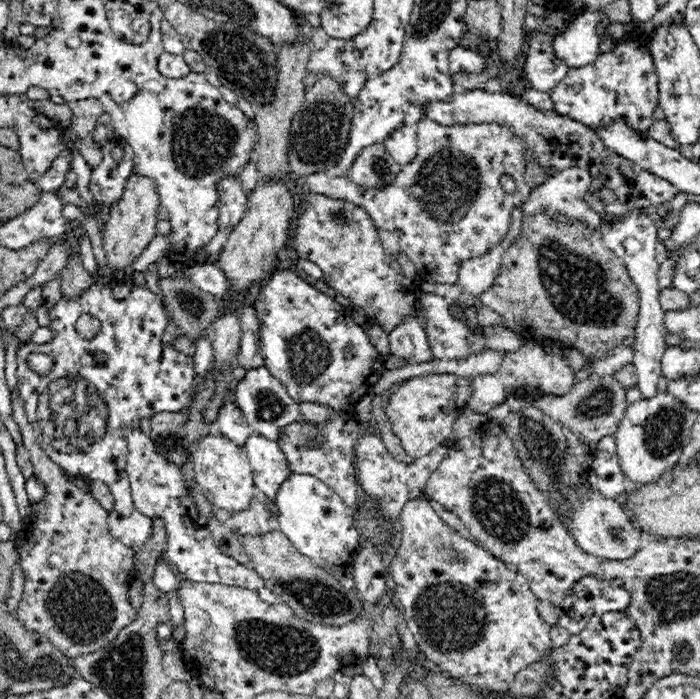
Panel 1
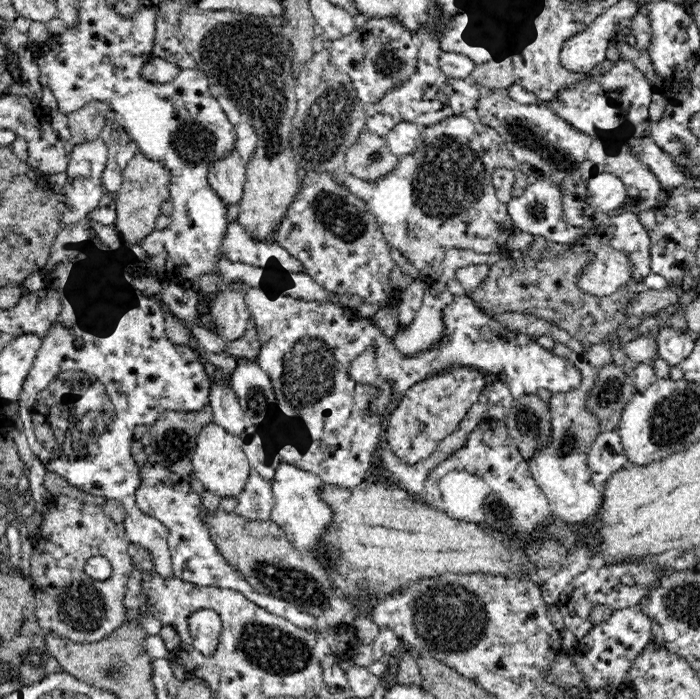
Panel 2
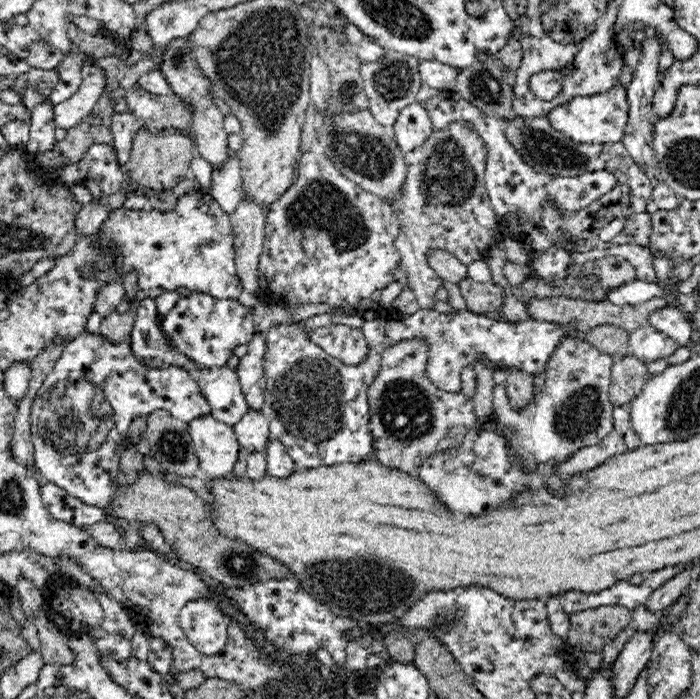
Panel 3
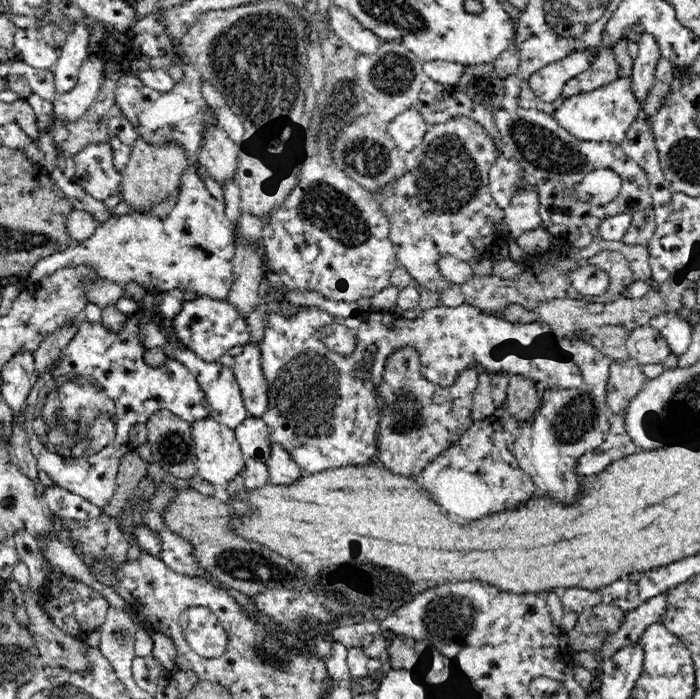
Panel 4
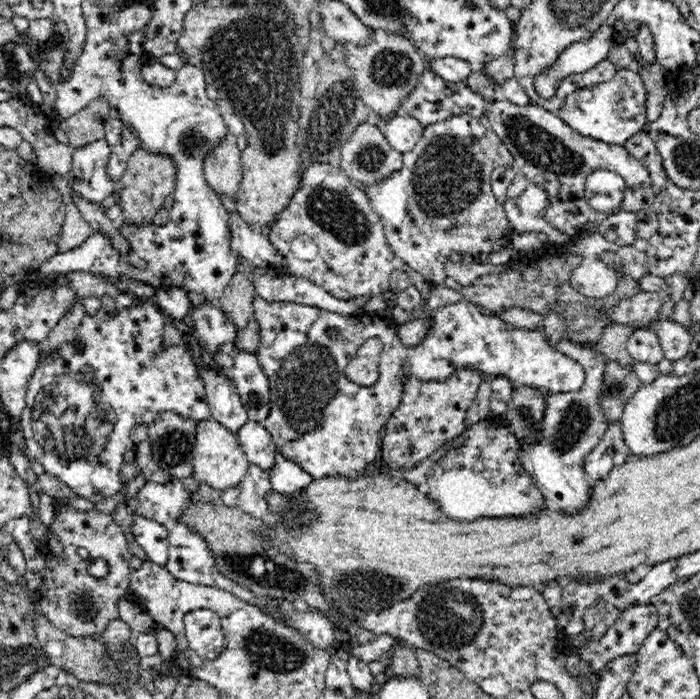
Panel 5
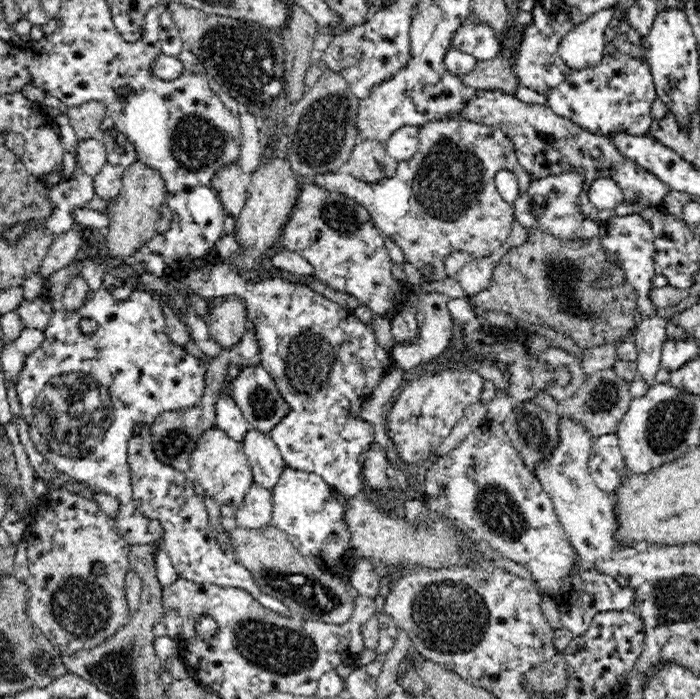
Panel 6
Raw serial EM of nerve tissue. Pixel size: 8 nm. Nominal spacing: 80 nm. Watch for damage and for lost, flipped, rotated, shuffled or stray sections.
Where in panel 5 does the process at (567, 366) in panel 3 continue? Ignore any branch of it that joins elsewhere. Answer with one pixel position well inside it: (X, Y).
(574, 422)

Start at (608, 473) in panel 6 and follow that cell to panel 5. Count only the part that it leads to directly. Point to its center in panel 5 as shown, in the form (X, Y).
(612, 451)

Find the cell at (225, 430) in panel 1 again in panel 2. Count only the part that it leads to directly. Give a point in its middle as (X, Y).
(224, 406)

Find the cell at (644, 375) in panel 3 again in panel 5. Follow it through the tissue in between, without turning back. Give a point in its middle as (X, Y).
(620, 383)

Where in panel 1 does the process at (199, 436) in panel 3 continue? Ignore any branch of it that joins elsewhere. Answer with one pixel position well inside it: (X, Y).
(221, 469)

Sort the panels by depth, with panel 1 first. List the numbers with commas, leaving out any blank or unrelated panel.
1, 6, 2, 5, 4, 3

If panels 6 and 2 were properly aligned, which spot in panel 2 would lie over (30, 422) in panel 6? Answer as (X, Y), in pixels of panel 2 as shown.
(30, 422)

